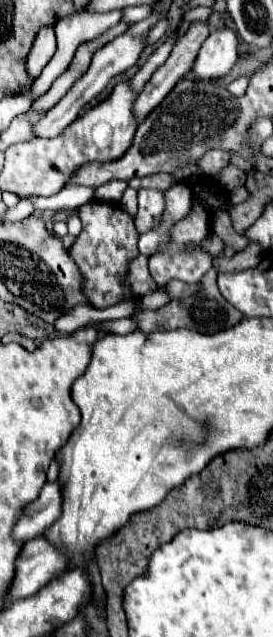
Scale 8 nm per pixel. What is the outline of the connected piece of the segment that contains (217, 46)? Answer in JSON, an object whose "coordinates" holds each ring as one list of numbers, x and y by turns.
{"coordinates":[[223,27,223,29,211,31,211,35,205,39,197,55,193,71,201,81,227,75,235,65,235,61,239,59,237,47,239,47,239,37,233,29]]}

